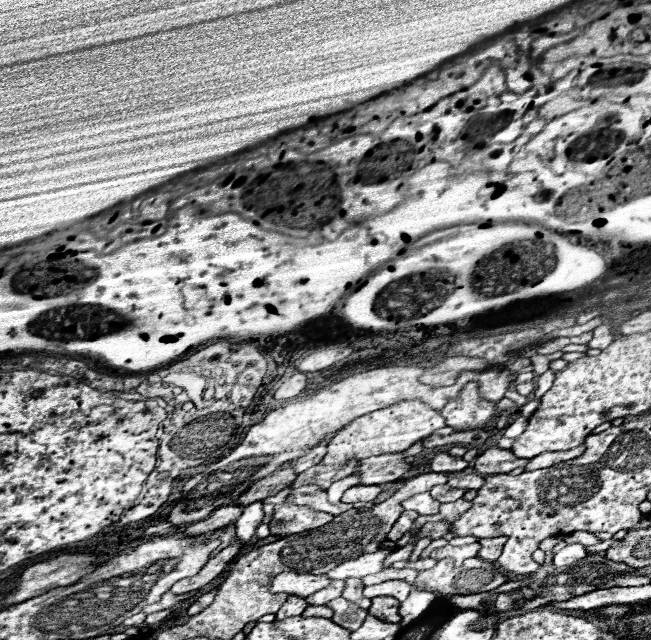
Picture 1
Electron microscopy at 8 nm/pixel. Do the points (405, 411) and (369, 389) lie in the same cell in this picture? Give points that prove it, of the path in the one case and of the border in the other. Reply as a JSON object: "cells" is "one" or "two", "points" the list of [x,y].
{"cells":"two","points":[[329,439],[332,439],[342,428],[345,428],[356,418],[364,416],[364,414],[392,407],[403,401],[414,401],[417,399],[429,405]]}

